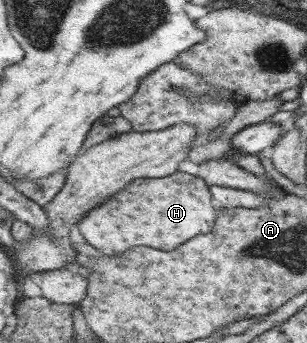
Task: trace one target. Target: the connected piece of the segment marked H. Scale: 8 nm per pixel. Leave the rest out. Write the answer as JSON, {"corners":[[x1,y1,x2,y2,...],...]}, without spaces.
{"corners":[[177,170,163,178,136,178,124,190,103,204,92,208,91,212,80,218,76,234,103,255,121,254,133,246,151,246,169,252,197,234,207,234,216,222,217,210,212,205,208,184,204,179]]}

